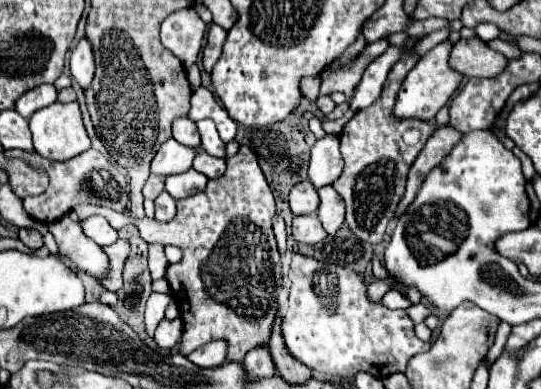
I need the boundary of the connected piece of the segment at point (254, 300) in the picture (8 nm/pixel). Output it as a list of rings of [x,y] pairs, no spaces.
[[[241,145],[237,155],[227,159],[227,171],[211,179],[199,195],[191,199],[177,201],[177,215],[161,223],[157,219],[137,219],[135,225],[147,243],[175,245],[183,251],[183,259],[167,267],[165,279],[171,287],[173,299],[181,313],[185,333],[179,343],[179,353],[189,355],[201,345],[213,339],[229,341],[229,361],[241,361],[253,347],[269,341],[271,323],[277,315],[277,297],[281,293],[281,261],[271,229],[271,219],[275,217],[275,199],[269,183],[257,163],[257,157],[247,145]]]

